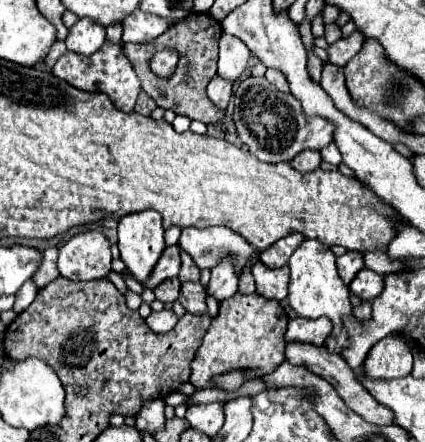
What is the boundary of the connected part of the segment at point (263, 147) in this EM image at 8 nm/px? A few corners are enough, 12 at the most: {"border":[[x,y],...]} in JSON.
{"border":[[267,78],[235,90],[233,122],[261,162],[331,144],[333,124]]}

